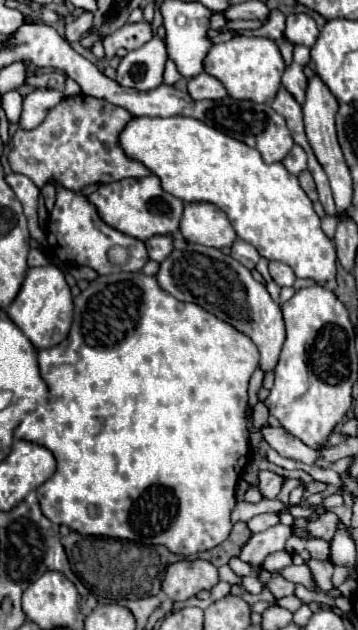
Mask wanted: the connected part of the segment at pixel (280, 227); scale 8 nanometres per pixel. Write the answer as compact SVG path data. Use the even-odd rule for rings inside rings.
M171 116L171 118L133 118L127 128L121 132L119 138L127 156L143 162L153 174L161 178L163 190L181 198L183 202L211 202L219 206L231 220L233 230L237 236L259 250L261 256L267 260L279 260L293 268L297 278L311 278L315 282L327 282L335 278L335 244L333 240L321 230L321 220L313 210L309 196L299 186L297 176L289 174L281 162L265 164L261 154L223 132L185 116Z

